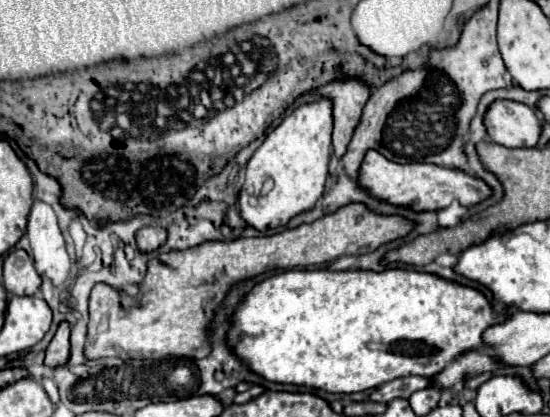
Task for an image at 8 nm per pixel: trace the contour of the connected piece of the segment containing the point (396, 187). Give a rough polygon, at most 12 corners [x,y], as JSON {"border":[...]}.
{"border":[[369,150],[359,186],[413,212],[459,202],[489,186],[461,170],[395,164]]}

